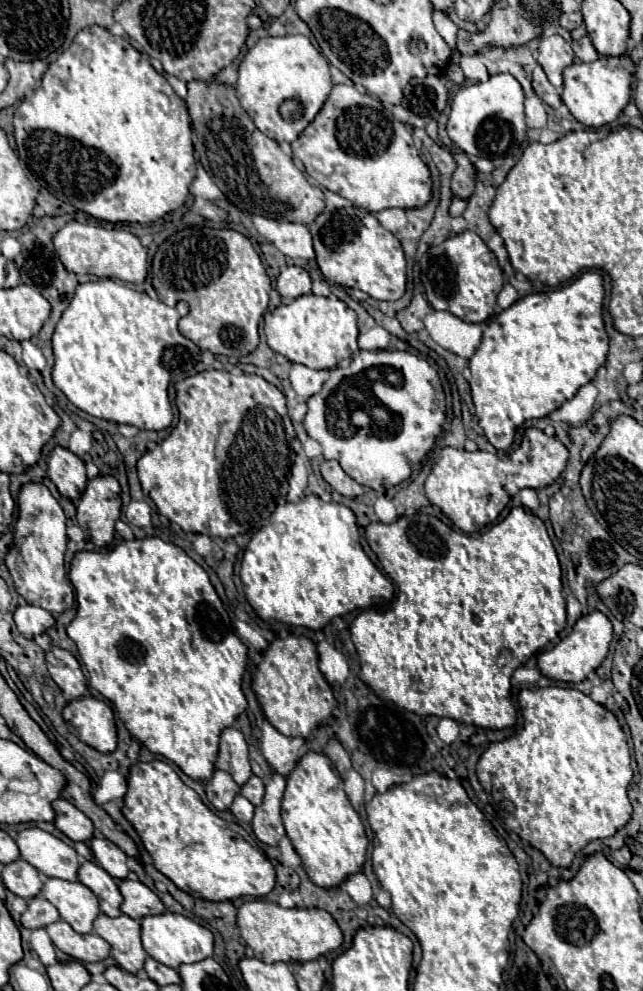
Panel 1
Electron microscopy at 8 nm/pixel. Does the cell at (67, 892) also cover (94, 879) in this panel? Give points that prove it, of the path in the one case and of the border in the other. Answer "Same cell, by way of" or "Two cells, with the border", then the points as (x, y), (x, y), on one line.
Two cells, with the border (78, 880), (85, 887), (91, 889), (97, 896), (97, 899), (99, 899), (100, 913)

